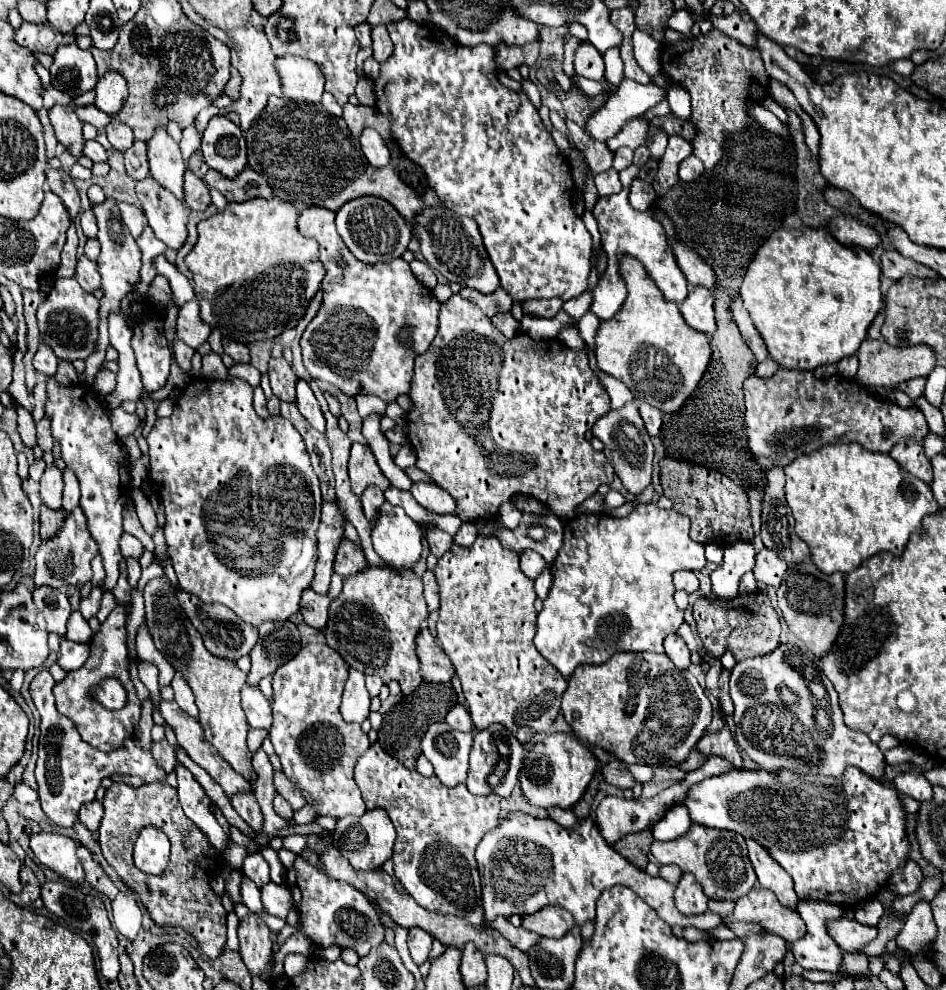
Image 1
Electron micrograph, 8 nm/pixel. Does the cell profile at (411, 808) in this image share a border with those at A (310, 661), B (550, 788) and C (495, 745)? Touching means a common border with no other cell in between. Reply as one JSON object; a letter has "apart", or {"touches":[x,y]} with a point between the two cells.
{"A":{"touches":[355,780]},"B":"apart","C":{"touches":[481,794]}}

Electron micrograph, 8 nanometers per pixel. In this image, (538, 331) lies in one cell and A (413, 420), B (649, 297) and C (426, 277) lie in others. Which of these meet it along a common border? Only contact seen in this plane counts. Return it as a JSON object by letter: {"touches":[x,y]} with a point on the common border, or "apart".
{"A":{"touches":[534,339]},"B":"apart","C":"apart"}

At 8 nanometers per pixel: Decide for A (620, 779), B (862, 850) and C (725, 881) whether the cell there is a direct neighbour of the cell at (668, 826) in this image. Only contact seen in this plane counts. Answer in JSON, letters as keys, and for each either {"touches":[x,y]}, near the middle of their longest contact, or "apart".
{"A":"apart","B":{"touches":[687,812]},"C":{"touches":[676,837]}}

